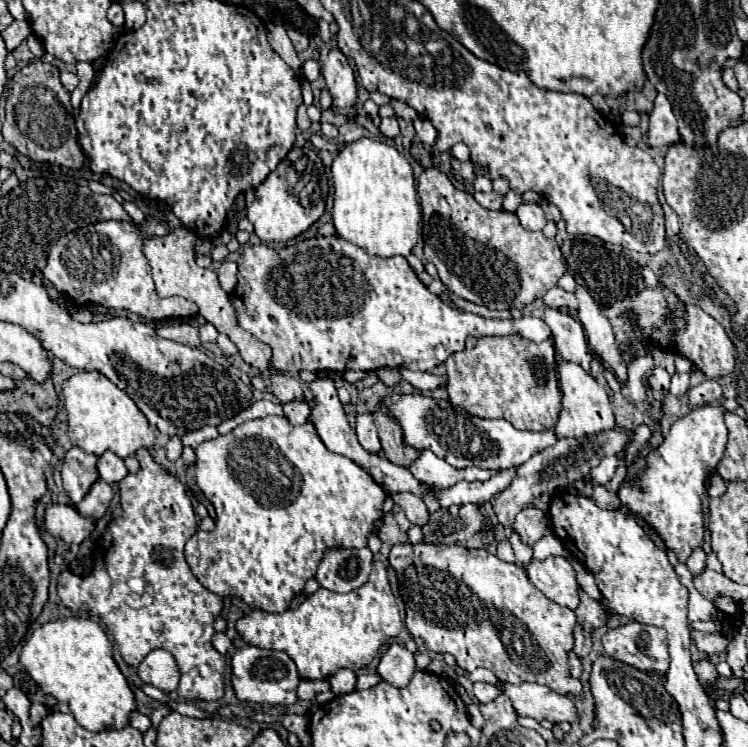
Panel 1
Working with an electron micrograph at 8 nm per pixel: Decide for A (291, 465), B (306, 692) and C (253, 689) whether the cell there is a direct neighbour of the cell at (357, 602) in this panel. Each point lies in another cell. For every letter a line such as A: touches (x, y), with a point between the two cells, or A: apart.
A: touches (269, 611)
B: touches (315, 679)
C: touches (283, 652)

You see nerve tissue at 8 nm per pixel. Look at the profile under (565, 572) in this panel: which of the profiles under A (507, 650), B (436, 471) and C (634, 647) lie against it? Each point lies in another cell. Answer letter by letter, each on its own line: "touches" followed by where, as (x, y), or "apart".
A: touches (543, 593)
B: apart
C: apart

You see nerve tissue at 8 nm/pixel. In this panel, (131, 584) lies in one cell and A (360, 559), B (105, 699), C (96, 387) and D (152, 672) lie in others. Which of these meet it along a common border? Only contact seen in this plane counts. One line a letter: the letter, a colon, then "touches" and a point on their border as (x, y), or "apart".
A: apart
B: touches (104, 629)
C: touches (141, 447)
D: touches (171, 656)

